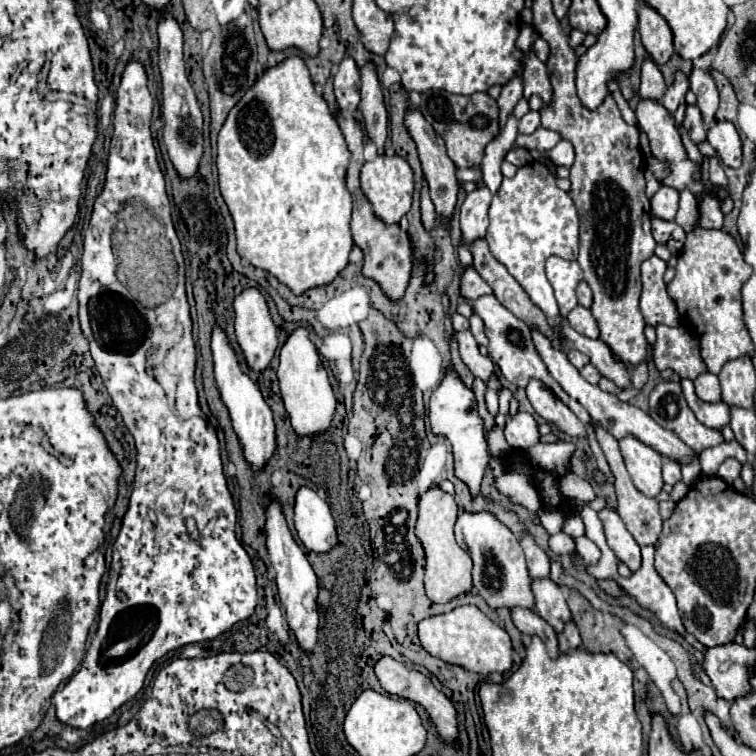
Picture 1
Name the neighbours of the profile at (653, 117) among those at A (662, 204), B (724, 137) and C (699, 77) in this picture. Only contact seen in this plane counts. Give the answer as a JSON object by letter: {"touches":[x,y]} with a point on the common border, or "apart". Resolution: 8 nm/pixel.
{"A":{"touches":[669,187]},"B":"apart","C":"apart"}

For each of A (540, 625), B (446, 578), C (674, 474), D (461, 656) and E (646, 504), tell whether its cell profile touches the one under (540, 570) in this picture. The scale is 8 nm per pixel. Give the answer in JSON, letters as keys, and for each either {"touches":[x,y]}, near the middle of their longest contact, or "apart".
{"A":"apart","B":"apart","C":"apart","D":"apart","E":"apart"}

